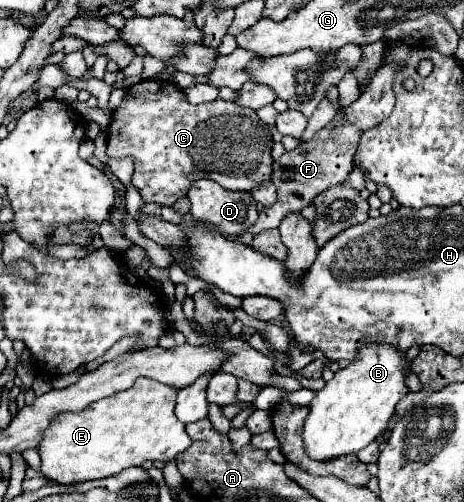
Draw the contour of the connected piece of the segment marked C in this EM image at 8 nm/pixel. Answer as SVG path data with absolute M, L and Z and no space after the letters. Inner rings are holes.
M140 81L132 85L124 97L124 101L114 109L112 121L108 125L106 137L106 155L108 157L126 157L132 155L136 161L136 169L132 175L132 185L140 191L144 203L158 205L174 205L180 197L186 195L190 183L196 179L212 179L224 189L232 191L248 191L258 187L272 177L272 133L270 127L260 121L254 109L244 109L236 103L216 99L212 103L190 105L182 89L172 85L170 81Z

